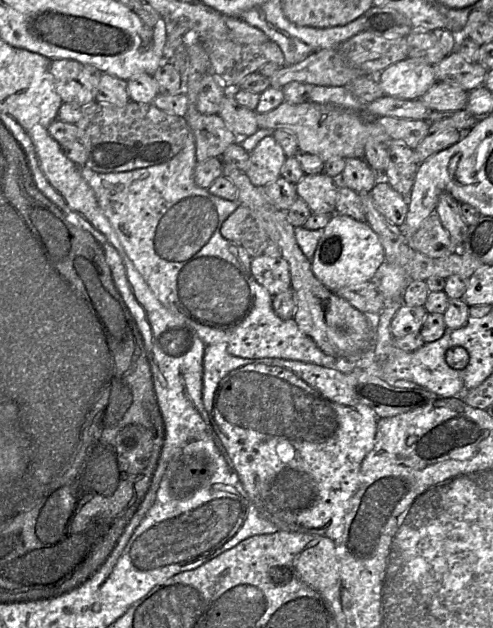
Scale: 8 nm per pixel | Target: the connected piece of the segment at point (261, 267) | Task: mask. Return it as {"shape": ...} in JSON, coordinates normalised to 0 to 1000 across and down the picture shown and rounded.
{"shape":[[[570,406],[511,411],[507,425],[519,447],[552,471],[590,459],[586,422]]]}

